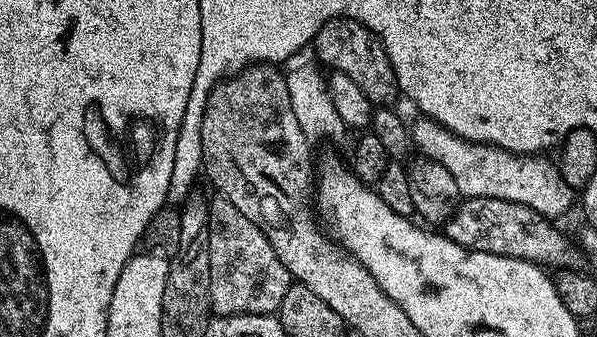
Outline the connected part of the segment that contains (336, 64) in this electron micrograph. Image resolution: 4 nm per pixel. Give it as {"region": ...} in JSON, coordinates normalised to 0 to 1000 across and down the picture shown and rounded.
{"region":[[[573,47],[556,53],[528,98],[524,151],[563,220],[585,226],[605,273],[611,273],[615,294],[630,318],[648,320],[657,312],[655,300],[670,288],[672,270],[658,202],[652,190],[652,166],[645,154],[642,128],[621,98],[620,89],[595,65],[590,53]]]}

